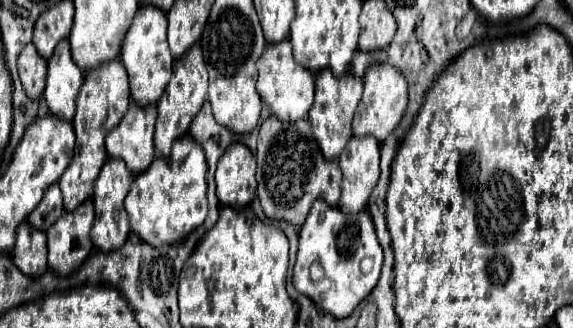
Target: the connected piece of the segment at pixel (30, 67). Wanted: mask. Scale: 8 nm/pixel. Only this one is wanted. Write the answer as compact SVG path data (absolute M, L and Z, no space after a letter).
M27 44L17 60L19 66L19 78L23 82L23 90L31 100L39 100L45 88L45 76L47 76L47 60L39 56L33 44Z

